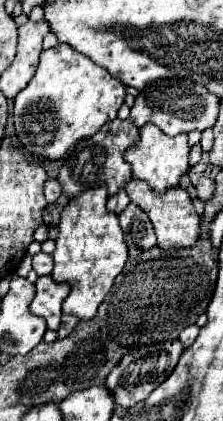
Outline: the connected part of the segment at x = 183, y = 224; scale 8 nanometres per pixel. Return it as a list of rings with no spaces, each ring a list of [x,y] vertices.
[[[131,177],[125,187],[127,195],[133,203],[137,203],[151,219],[155,233],[157,233],[157,247],[161,249],[181,249],[181,247],[193,247],[199,239],[199,215],[191,203],[191,197],[181,187],[171,187],[165,193],[157,193],[151,189],[145,181]]]

